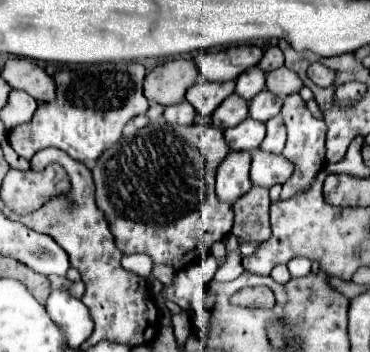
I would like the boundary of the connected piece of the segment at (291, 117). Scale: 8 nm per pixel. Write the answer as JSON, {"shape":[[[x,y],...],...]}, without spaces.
{"shape":[[[292,94],[292,96],[284,98],[284,106],[282,106],[280,116],[284,118],[284,124],[286,124],[286,130],[288,130],[288,140],[286,140],[286,146],[282,150],[282,156],[294,166],[294,172],[282,184],[282,194],[280,194],[282,200],[288,200],[288,198],[292,198],[292,196],[296,196],[300,192],[306,192],[312,186],[312,182],[318,176],[318,172],[322,170],[322,166],[324,166],[326,124],[310,114],[310,110],[306,108],[304,100],[300,98],[300,94]]]}

